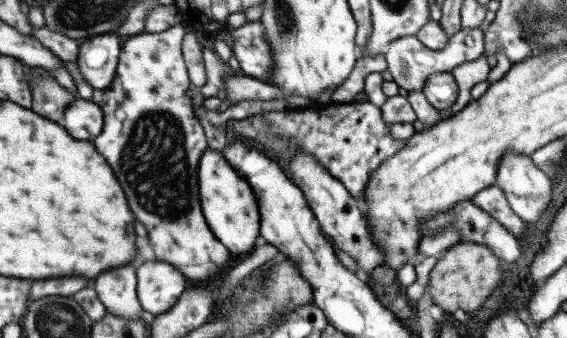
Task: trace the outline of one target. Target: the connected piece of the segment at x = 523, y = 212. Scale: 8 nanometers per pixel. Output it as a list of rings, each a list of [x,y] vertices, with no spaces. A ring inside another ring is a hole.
[[[506,153],[497,167],[494,185],[503,192],[513,214],[516,214],[526,224],[533,225],[539,222],[551,202],[551,180],[541,170],[535,168],[530,158],[525,156]]]

